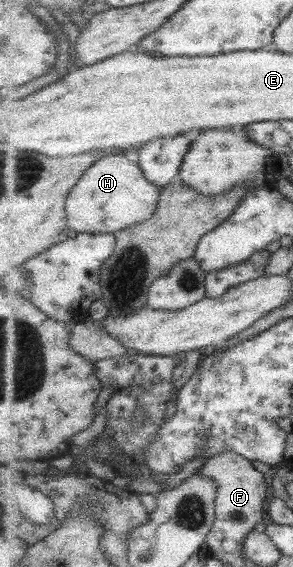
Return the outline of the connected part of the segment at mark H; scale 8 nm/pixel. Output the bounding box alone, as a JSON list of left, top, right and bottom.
[67,156,164,234]

